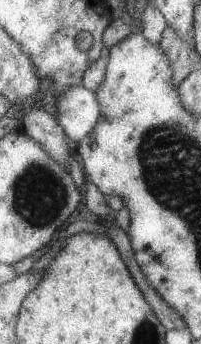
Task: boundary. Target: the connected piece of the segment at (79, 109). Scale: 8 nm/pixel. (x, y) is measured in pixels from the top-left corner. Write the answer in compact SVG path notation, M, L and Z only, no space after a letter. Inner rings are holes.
M83 84L69 88L67 92L56 93L57 118L65 127L67 136L81 142L99 126L103 104L97 98L97 91L85 88Z

